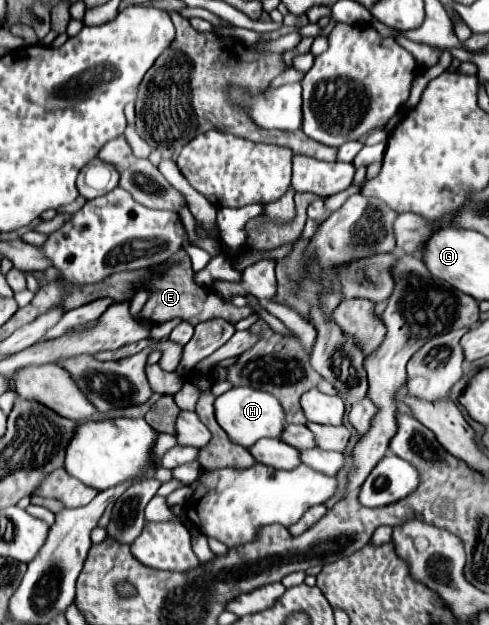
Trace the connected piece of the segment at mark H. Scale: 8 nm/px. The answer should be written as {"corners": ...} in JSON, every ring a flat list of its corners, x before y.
{"corners":[[232,387,224,395,216,397,214,409,216,409,216,421,220,423,220,427,228,433,228,437,234,443,242,447,252,447,252,443,256,443,262,437,280,439,286,427,286,415,284,415,284,407,280,407,280,401,274,395,256,391,252,387]]}

